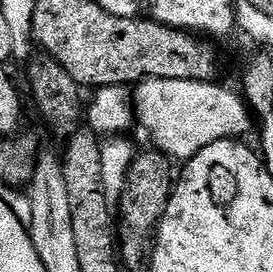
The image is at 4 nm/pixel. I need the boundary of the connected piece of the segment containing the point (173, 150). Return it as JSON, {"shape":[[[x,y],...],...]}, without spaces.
{"shape":[[[143,80],[132,93],[138,125],[149,131],[156,147],[174,161],[188,162],[211,142],[244,137],[251,112],[244,99],[218,82],[203,80]]]}

